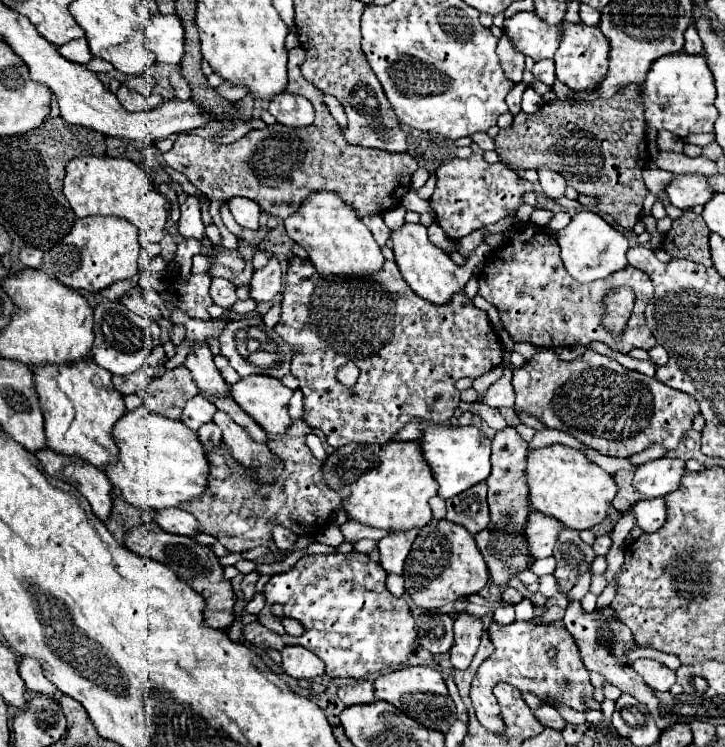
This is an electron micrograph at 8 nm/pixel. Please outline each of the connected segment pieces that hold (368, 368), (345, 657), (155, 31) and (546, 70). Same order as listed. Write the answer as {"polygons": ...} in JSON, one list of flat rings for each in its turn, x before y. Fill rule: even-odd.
{"polygons":[[[294,257,288,265,288,273,286,273,286,285,284,285,284,293,282,293,282,313,280,313,280,321,274,327,274,333,286,341,292,347,292,365,290,365,290,373,300,381,300,391,304,393,304,415,302,419,314,429,320,431,326,437,326,443,334,449,350,443,350,441,362,441,362,443,374,443,374,445,384,445,390,443,392,437,408,423,408,421,416,421,416,419,424,419,424,421,432,421,432,423,444,423,454,415,454,409,460,403,460,391,454,387,454,383,460,377,470,377,476,379,480,375,484,375,486,371,490,371,492,367,498,367,504,361,504,345,500,341,500,337,496,335,488,313,478,309,472,299,466,297,464,289,452,297,448,303,444,305,436,305,436,303,428,303,426,299,420,299,420,295,416,295,414,291,410,291,408,283,404,281,398,265,394,261,386,261,384,263,384,271,378,275,322,275,314,269,314,265,308,259,298,259],[346,363,356,363,356,367,360,369,360,377,354,383,354,387,344,387,340,385,336,373,342,365]],[[350,551,348,555,344,553,332,553,332,555,304,555,292,569,286,573,274,575,266,587,266,607,258,613,258,621,278,633,286,643,292,645,302,645,314,651,326,665,326,675,330,677,346,677,346,679,360,679,368,673,376,671,386,671,386,669,398,669,404,665,414,651,414,639,416,639,416,629,414,629,414,617,412,611,406,603,406,599,394,597,386,589,386,571,368,559,368,555],[280,605,282,615,274,615,272,607],[282,617,292,617,298,619,304,625,304,633,294,639,286,633,282,633]],[[156,15,146,25,146,45,158,63,176,65,184,55,184,25,178,15]],[[544,59,544,61,538,61,532,69,534,77,546,85,552,85,556,81,556,75,554,75,554,61,552,59]]]}

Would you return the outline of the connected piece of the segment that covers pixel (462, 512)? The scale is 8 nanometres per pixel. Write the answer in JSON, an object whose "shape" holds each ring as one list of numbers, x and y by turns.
{"shape":[[476,483,472,489,446,499,446,519,466,527,470,533,484,529,490,521,486,505,486,483]]}

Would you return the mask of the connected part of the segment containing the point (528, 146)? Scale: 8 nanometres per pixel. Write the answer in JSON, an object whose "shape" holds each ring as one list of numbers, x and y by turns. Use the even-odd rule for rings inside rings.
{"shape":[[628,85,626,91,618,91,610,99,556,99,544,103,536,113,528,115,520,111,508,129,500,129,494,143,506,167,552,167,578,193,596,195,600,199,598,209,610,215,620,227,630,231,642,217,642,201,648,195,642,171,650,155,646,149,640,85]]}

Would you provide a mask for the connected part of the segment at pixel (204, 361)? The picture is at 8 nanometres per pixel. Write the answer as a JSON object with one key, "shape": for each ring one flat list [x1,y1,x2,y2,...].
{"shape":[[196,345,194,351,186,357,184,365,190,369,202,395,230,395,230,385,224,383,220,371,214,367,208,345]]}

